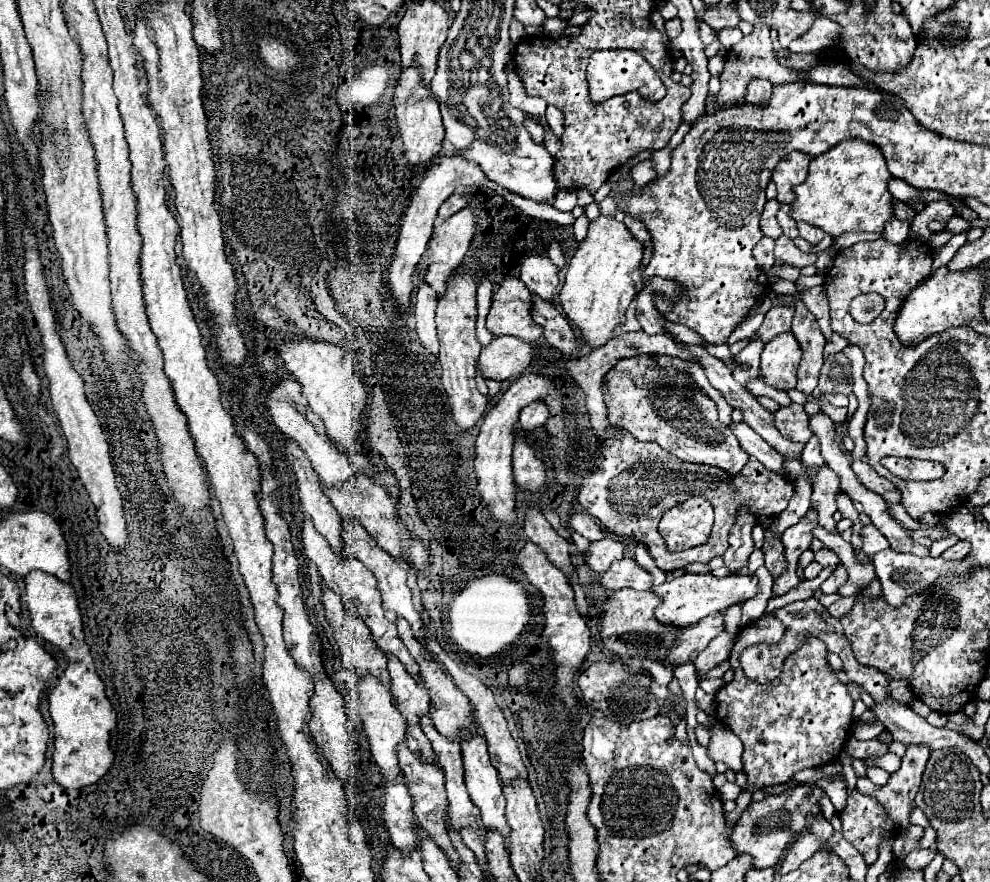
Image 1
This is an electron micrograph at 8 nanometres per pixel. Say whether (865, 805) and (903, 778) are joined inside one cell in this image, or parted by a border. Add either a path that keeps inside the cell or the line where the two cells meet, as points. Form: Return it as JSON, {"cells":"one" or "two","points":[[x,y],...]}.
{"cells":"two","points":[[857,790],[861,794],[874,797],[885,807],[889,818],[894,822],[894,829],[897,832]]}

